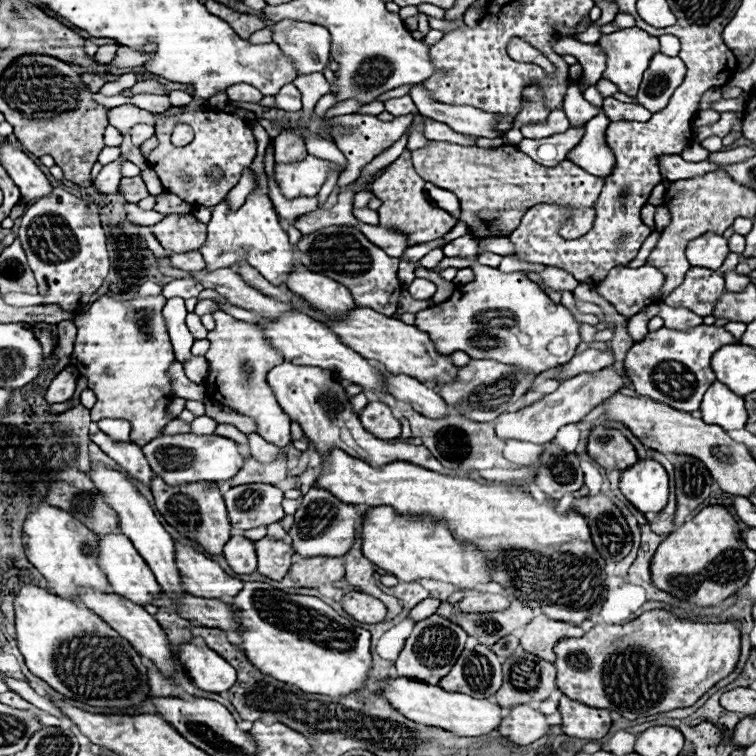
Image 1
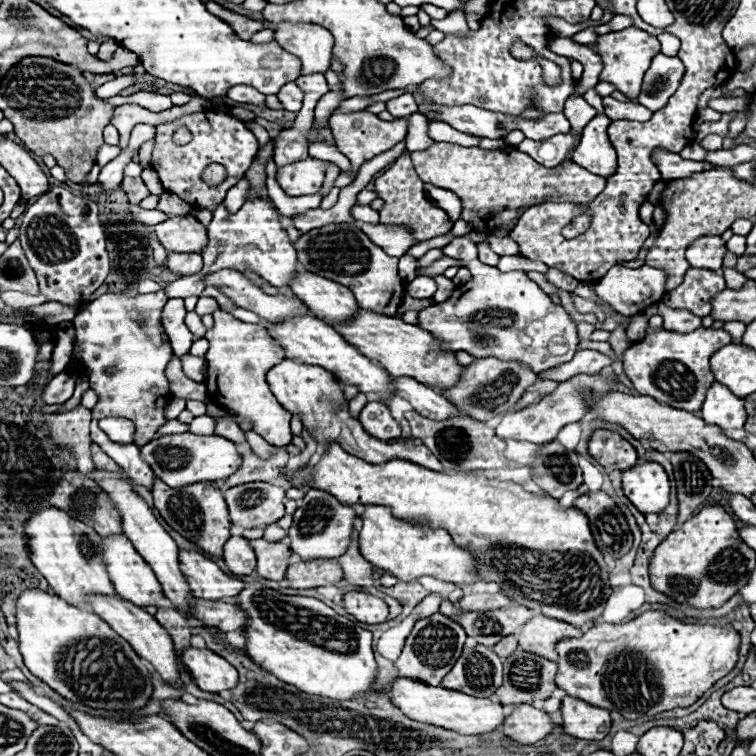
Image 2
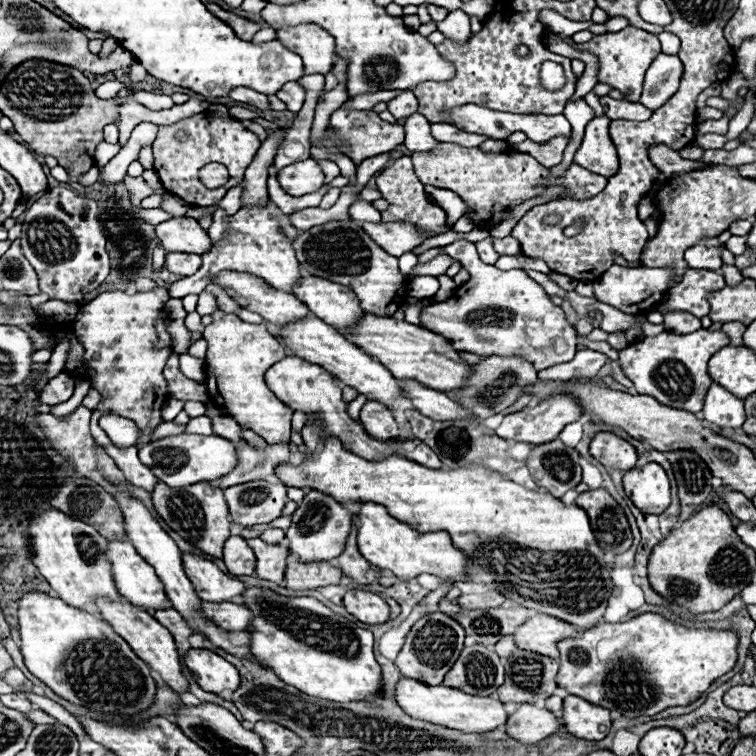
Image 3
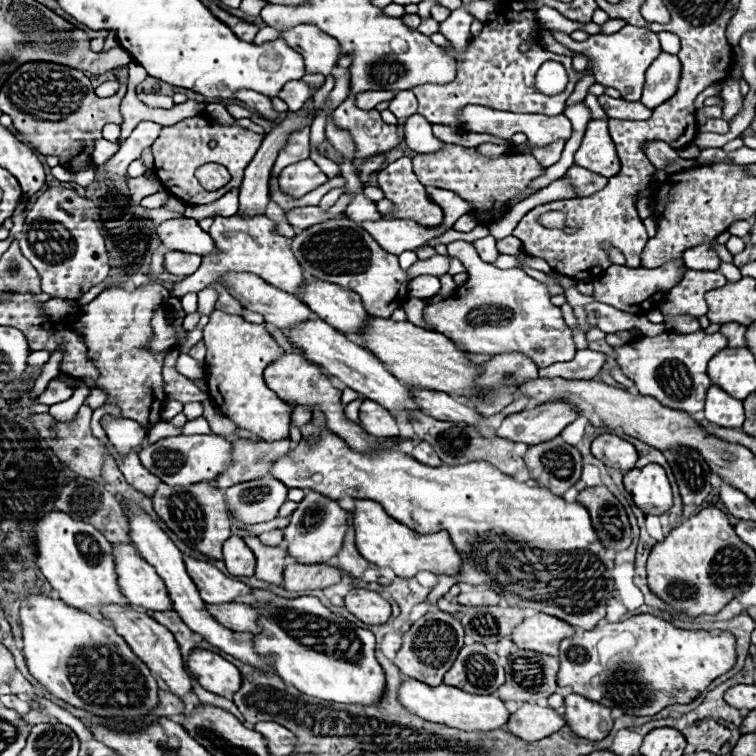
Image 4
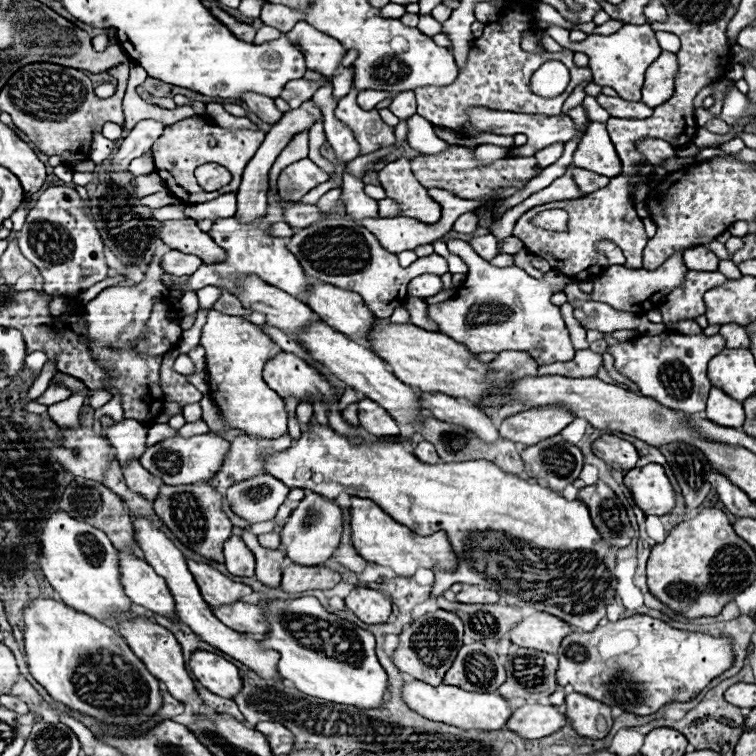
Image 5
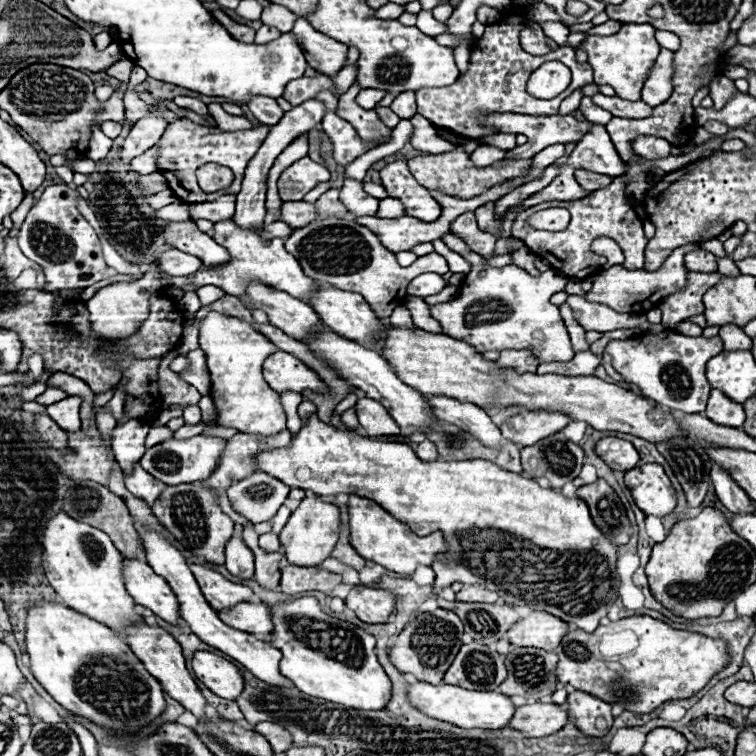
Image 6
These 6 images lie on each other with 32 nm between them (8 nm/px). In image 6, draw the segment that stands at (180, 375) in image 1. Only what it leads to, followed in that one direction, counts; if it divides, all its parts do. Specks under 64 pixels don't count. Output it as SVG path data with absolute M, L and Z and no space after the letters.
M162 360L160 368L158 368L158 390L160 390L160 398L162 404L178 404L178 406L192 406L198 404L198 400L202 398L202 394L188 382L184 382L176 372L172 372L168 368L170 360Z

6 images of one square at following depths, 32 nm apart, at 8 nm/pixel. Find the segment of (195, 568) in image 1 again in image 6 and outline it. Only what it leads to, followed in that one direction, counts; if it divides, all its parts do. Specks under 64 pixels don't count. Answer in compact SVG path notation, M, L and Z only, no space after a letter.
M192 564L190 570L196 576L196 580L202 588L202 594L206 596L206 600L210 602L210 606L214 610L224 610L224 608L232 608L240 602L248 602L254 594L248 586L234 584L234 582L226 580L222 574L214 572L212 568Z

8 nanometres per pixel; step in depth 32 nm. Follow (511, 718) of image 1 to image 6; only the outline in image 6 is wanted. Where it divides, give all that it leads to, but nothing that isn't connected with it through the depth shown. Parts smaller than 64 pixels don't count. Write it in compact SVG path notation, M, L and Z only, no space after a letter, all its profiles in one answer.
M534 702L516 708L514 718L510 720L510 728L522 730L526 736L550 736L568 724L570 716L558 704L552 702Z

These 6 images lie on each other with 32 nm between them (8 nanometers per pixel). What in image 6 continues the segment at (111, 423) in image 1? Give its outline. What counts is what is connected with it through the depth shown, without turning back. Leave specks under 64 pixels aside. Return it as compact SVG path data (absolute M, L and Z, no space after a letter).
M134 418L122 426L116 426L112 436L112 452L124 474L130 474L134 464L138 464L138 460L146 452L144 440L148 430L150 426L146 420L134 420Z

